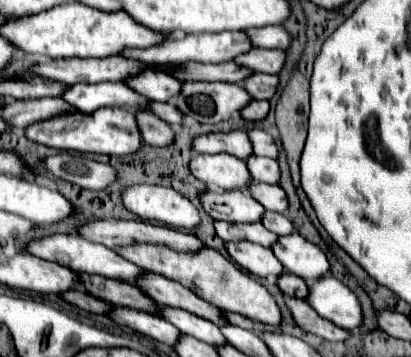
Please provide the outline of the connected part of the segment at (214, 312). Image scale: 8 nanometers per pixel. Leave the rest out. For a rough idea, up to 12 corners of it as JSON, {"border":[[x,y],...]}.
{"border":[[144,271],[138,289],[158,305],[222,323],[218,307],[178,281]]}

